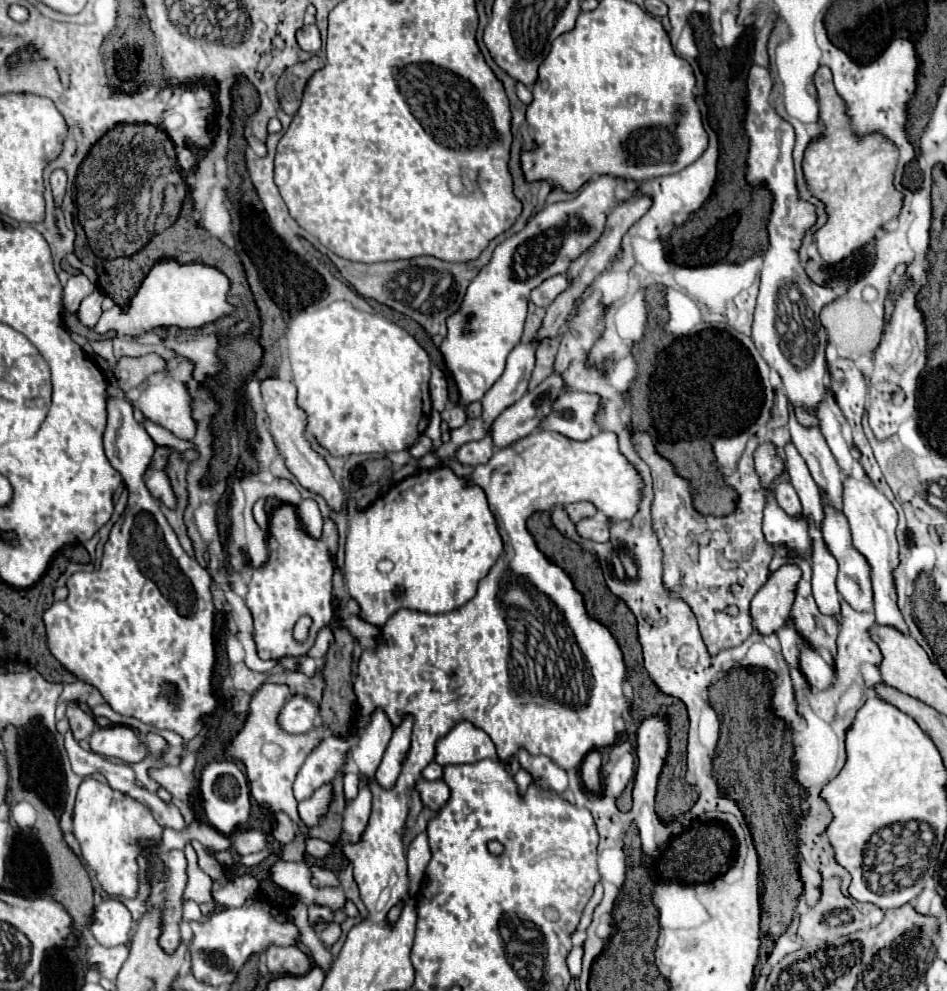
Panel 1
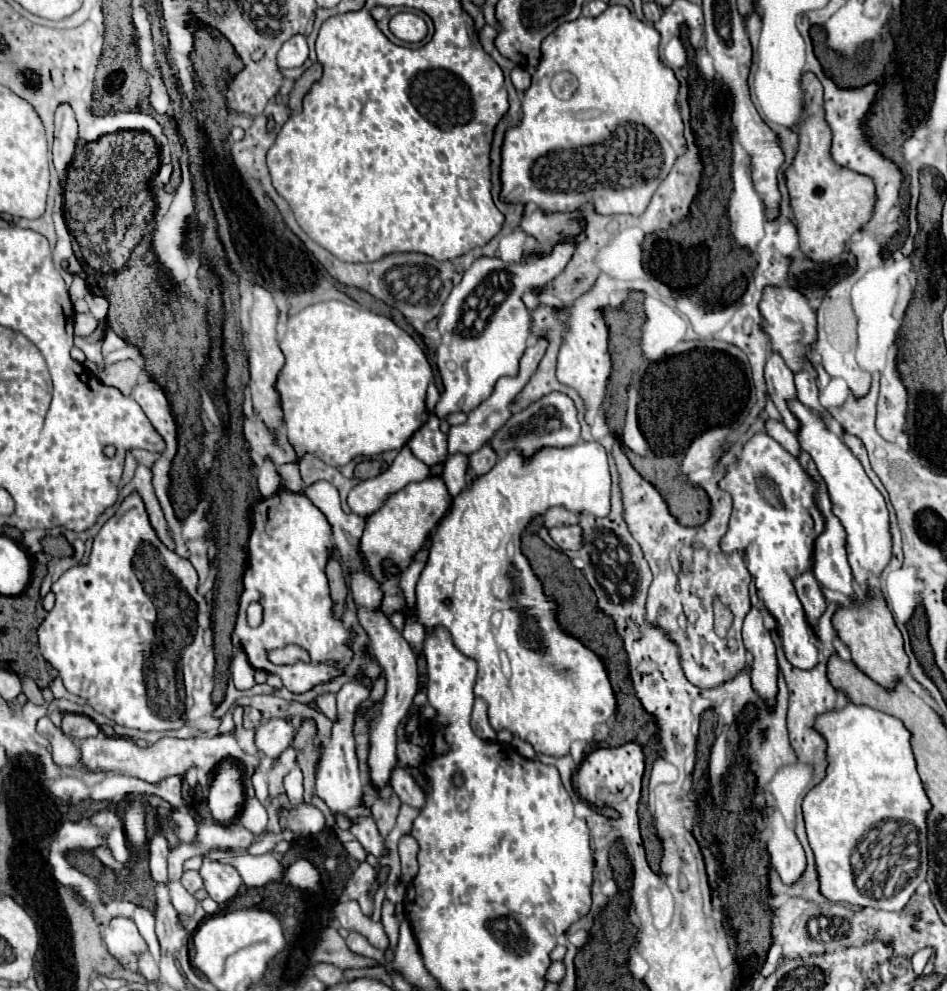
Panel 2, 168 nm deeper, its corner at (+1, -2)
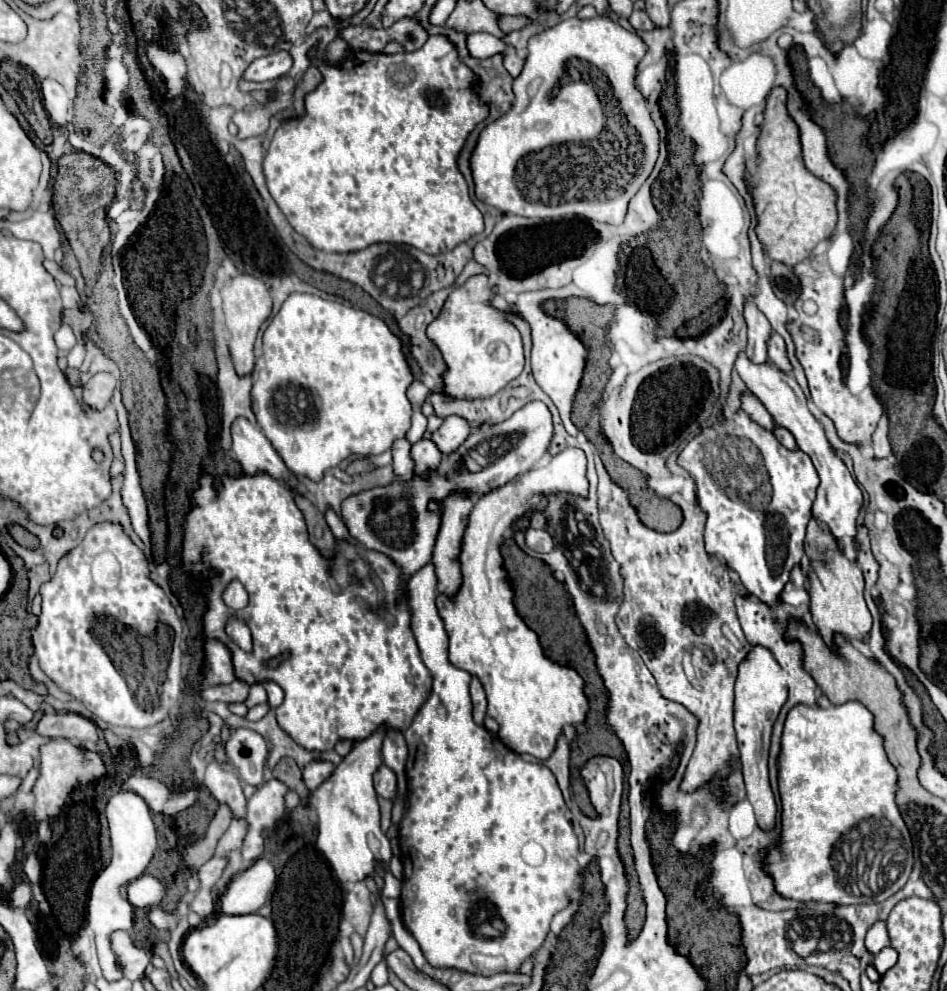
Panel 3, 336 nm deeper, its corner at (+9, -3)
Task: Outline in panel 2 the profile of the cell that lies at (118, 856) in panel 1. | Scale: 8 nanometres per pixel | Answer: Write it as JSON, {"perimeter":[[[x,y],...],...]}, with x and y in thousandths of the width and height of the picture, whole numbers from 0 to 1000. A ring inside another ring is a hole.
{"perimeter":[[[165,840],[158,846],[158,874],[161,874],[161,884],[167,890],[175,888],[175,878],[173,878],[175,866],[177,866],[177,848],[169,840]],[[171,880],[173,880],[173,886],[171,886]]]}

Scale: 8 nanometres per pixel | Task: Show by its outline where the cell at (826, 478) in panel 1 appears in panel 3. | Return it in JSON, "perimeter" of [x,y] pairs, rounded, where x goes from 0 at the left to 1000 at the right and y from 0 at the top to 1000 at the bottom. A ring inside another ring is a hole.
{"perimeter":[[[786,304],[786,322],[790,328],[790,350],[788,350],[788,358],[796,364],[796,366],[807,366],[811,364],[809,358],[809,344],[813,340],[813,326],[807,320],[807,316],[794,306],[794,304]]]}

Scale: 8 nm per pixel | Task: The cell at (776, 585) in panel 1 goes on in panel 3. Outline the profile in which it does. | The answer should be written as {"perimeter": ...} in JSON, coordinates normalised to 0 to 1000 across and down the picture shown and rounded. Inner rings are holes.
{"perimeter":[[[796,653],[790,663],[784,667],[779,685],[777,685],[777,709],[775,709],[775,732],[777,732],[777,744],[779,744],[779,756],[781,756],[781,768],[784,768],[784,780],[788,790],[788,800],[792,810],[796,812],[796,820],[800,826],[800,832],[805,837],[815,837],[819,826],[819,810],[817,802],[811,790],[811,756],[813,756],[813,742],[817,728],[830,709],[832,693],[826,679],[826,673],[822,673],[819,665],[813,661],[807,653]]]}

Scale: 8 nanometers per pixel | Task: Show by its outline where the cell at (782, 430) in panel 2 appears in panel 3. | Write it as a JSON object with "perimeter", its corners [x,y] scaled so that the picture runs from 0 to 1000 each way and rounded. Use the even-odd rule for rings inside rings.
{"perimeter":[[[781,397],[781,407],[784,407],[784,413],[805,431],[809,433],[815,433],[817,431],[817,425],[815,425],[815,419],[809,415],[809,411],[803,407],[800,401],[796,401],[794,397]]]}

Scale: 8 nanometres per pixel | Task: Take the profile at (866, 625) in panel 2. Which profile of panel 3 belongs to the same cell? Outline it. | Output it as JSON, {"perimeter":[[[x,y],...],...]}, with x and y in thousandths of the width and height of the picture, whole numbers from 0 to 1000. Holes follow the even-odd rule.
{"perimeter":[[[857,522],[853,528],[853,538],[851,538],[851,560],[855,564],[855,621],[857,627],[868,641],[870,649],[881,653],[879,643],[881,639],[889,639],[891,643],[904,643],[904,645],[914,645],[917,637],[921,633],[921,621],[912,608],[912,584],[910,576],[904,570],[904,566],[893,564],[889,554],[885,552],[885,546],[876,536],[870,536],[864,526]]]}

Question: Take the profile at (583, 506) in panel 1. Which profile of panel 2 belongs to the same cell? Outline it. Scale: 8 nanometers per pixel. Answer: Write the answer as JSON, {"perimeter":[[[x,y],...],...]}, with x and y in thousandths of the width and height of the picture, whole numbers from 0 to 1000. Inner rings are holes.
{"perimeter":[[[583,513],[574,519],[574,525],[577,525],[577,533],[585,533],[585,531],[598,531],[598,529],[610,529],[610,523],[612,519],[604,517],[604,515],[598,515],[598,513]]]}

